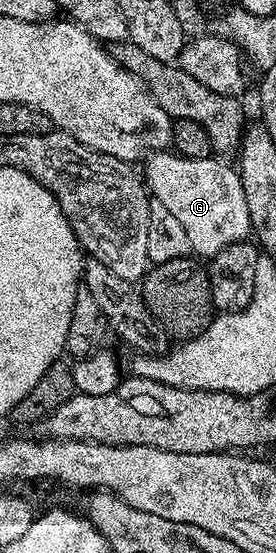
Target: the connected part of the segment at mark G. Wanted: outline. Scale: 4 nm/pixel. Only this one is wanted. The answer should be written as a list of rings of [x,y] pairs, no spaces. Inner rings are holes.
[[[170,150],[152,152],[144,160],[143,182],[152,198],[163,201],[179,225],[187,229],[194,256],[212,257],[233,243],[248,240],[251,235],[247,197],[243,197],[243,181],[236,166],[224,167],[220,158],[188,159]]]

